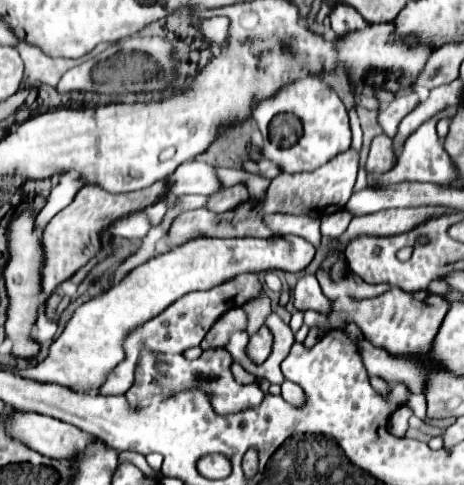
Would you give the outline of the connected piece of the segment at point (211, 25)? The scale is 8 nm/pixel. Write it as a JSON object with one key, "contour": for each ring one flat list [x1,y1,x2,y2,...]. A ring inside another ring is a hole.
{"contour":[[228,17,206,19,206,21,202,21,200,31,206,37,206,41,212,45,212,49,220,49,228,35]]}

